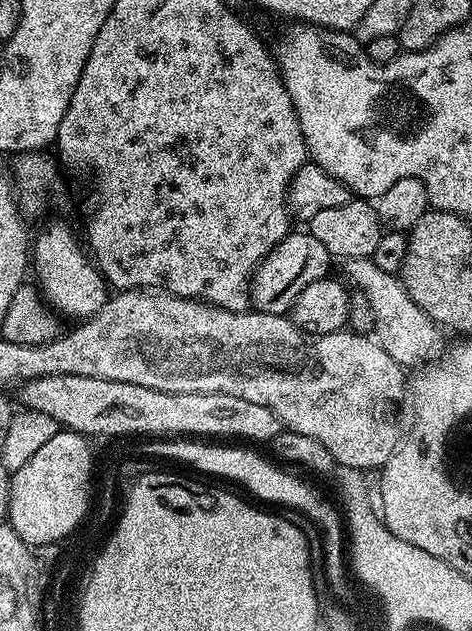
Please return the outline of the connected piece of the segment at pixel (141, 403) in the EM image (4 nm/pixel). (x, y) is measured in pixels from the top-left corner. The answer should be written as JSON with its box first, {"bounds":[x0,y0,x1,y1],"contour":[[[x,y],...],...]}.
{"bounds":[17,375,284,443],"contour":[[[48,375],[40,379],[32,379],[31,381],[23,381],[17,386],[18,401],[27,410],[35,413],[43,413],[52,419],[58,421],[59,426],[65,427],[71,433],[80,433],[87,438],[94,437],[116,437],[116,439],[125,438],[129,434],[137,435],[193,435],[198,439],[238,439],[234,437],[243,437],[241,439],[246,443],[256,443],[252,441],[270,441],[279,436],[283,432],[284,426],[278,420],[278,416],[268,407],[260,407],[260,403],[251,403],[248,399],[236,399],[236,395],[220,395],[219,393],[165,393],[164,391],[156,391],[148,387],[140,387],[132,383],[120,383],[112,379],[92,379],[88,375]]]}

